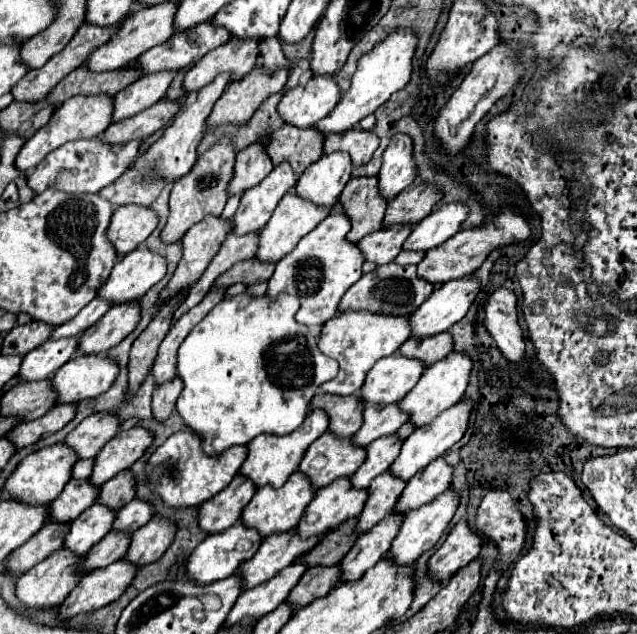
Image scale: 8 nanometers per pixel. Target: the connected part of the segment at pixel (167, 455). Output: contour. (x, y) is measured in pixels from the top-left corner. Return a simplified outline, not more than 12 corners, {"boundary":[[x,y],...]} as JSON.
{"boundary":[[198,435],[168,437],[146,463],[168,507],[196,507],[238,475],[248,447],[208,457]]}

